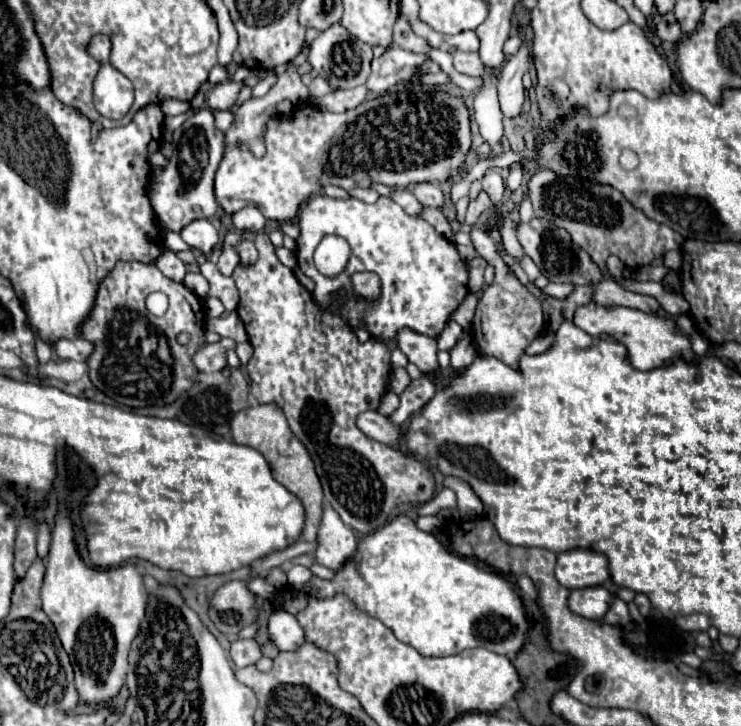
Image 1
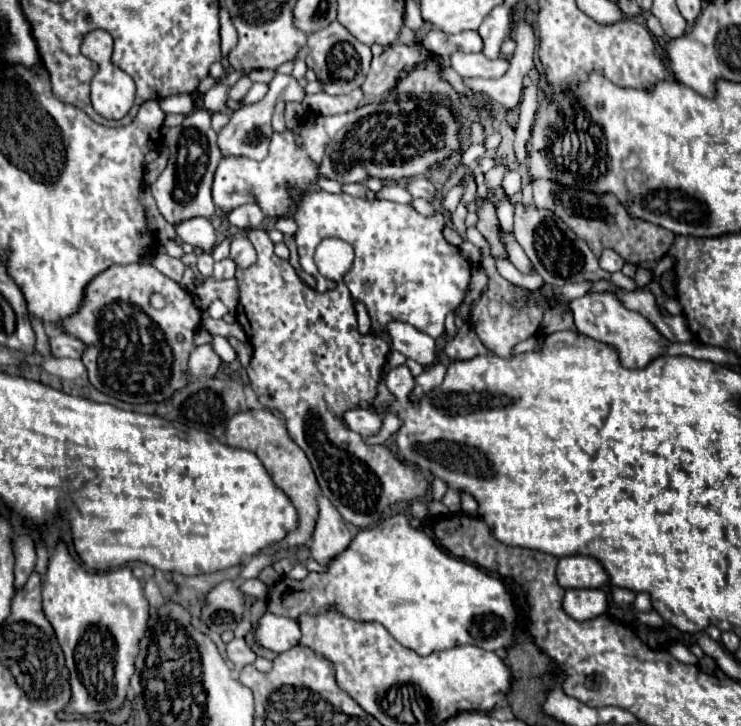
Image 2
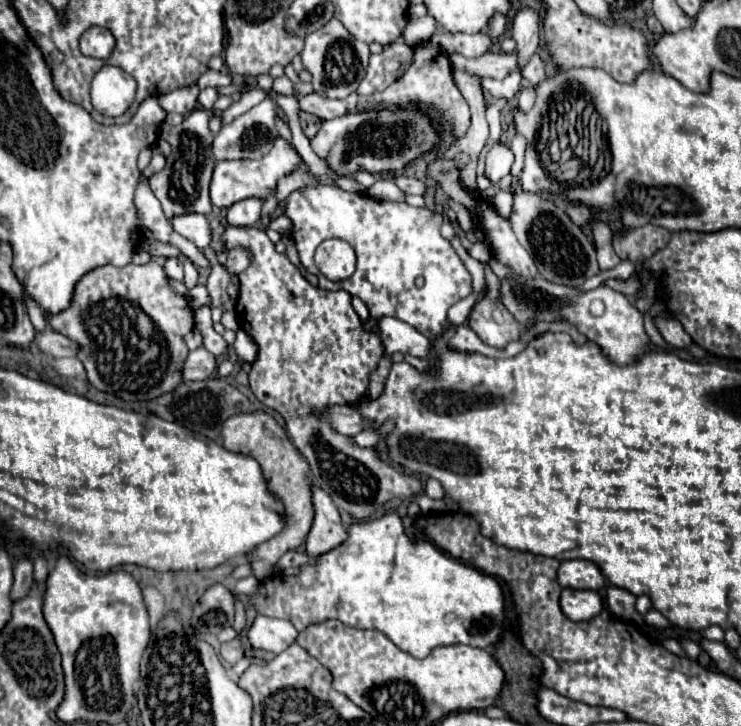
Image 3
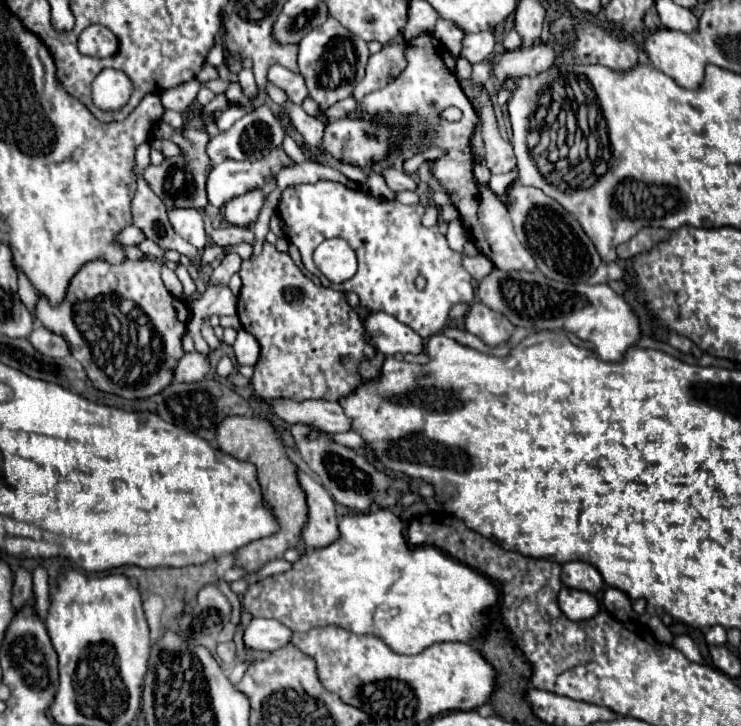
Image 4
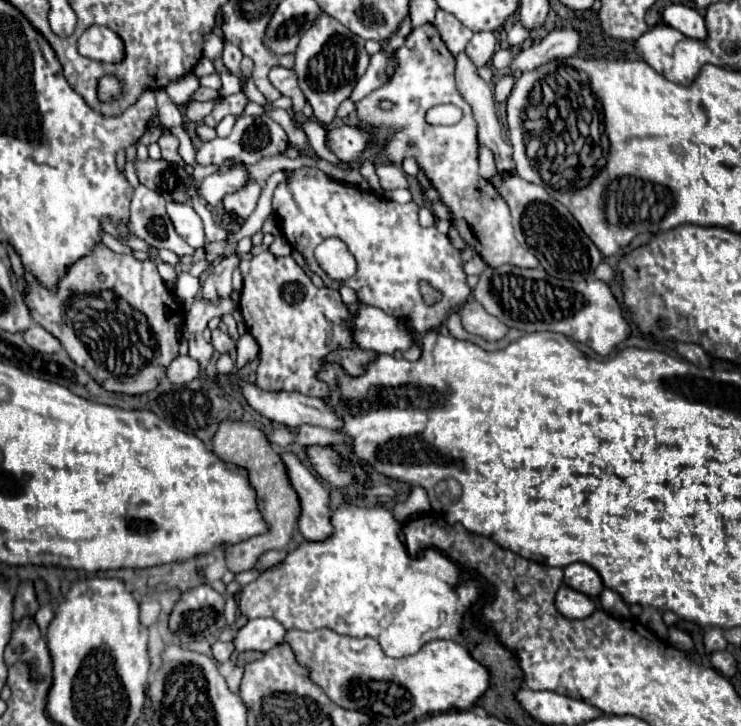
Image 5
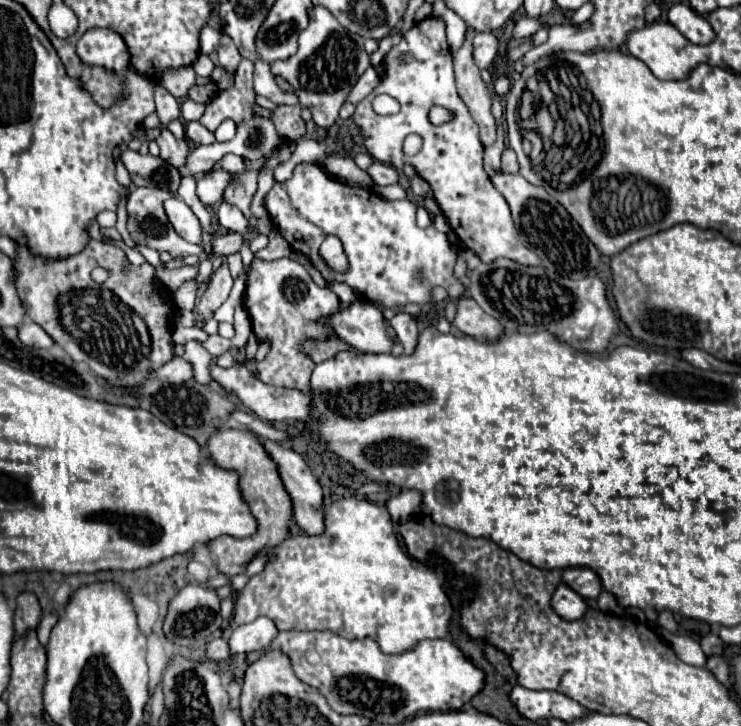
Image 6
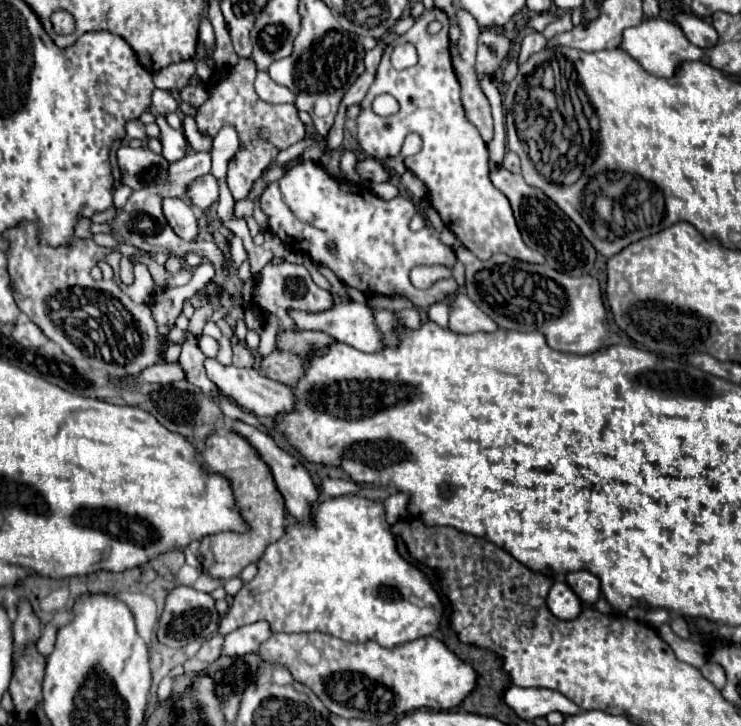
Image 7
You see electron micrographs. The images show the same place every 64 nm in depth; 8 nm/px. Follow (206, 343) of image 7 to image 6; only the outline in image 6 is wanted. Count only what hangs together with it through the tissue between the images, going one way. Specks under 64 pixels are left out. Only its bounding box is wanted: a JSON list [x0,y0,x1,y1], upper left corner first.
[202,336,232,356]

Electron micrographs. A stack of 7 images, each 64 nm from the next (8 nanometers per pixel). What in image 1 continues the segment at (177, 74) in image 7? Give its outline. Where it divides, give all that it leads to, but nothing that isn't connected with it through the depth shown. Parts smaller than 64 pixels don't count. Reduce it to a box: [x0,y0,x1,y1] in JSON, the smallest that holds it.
[160,100,190,116]

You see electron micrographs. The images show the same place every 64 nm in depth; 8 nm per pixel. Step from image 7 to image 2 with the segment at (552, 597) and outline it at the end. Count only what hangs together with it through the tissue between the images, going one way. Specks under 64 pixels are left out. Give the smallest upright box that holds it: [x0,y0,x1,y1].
[562,590,608,620]

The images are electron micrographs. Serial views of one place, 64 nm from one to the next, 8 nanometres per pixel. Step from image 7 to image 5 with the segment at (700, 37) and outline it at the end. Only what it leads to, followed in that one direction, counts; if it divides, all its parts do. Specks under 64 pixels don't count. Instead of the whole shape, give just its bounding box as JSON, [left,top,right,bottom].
[662,4,708,40]

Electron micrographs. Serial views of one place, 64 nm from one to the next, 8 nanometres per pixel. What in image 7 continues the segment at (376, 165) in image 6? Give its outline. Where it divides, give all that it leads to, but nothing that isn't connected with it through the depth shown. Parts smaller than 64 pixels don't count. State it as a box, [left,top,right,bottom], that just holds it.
[356,158,390,182]

